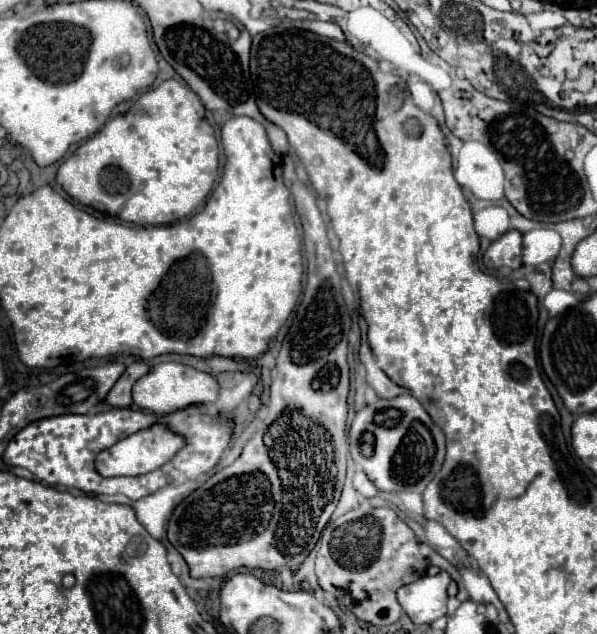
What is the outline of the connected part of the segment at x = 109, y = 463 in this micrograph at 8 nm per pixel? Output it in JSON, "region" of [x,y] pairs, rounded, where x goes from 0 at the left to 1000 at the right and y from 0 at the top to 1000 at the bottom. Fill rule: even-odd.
{"region":[[[258,667],[255,674],[228,680],[214,686],[214,692],[201,692],[201,699],[191,699],[188,705],[168,711],[168,718],[161,718],[161,743],[174,752],[251,746],[281,730],[281,724],[288,724],[288,718],[295,718],[302,705],[308,705],[308,692],[302,692],[302,686],[288,686],[288,680],[275,674],[275,667]]]}

